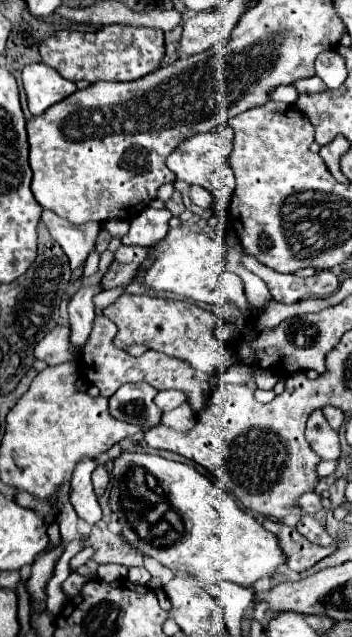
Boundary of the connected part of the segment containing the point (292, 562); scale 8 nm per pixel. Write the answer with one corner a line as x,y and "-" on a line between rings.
263,521
263,527
277,535
279,547
285,553
285,567
291,571
305,571
307,567
315,565
323,557
335,551
335,547
319,547
309,543
297,529
287,527
281,521

